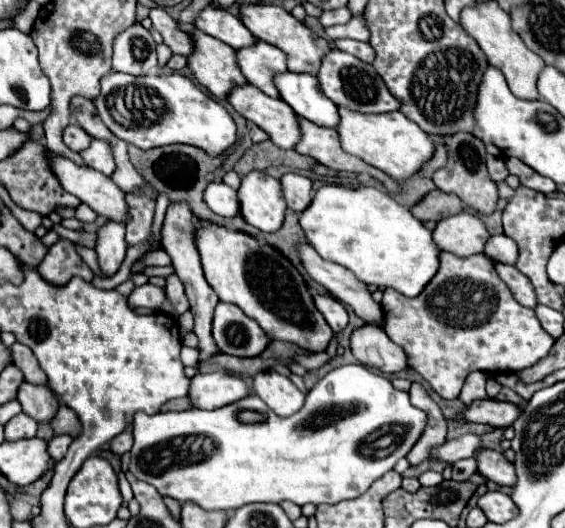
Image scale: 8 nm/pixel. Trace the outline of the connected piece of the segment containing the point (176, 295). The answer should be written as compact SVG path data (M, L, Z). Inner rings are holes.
M170 275L166 279L166 283L168 283L166 285L166 297L174 303L174 307L176 307L178 313L186 313L190 309L190 303L188 303L188 297L186 297L182 281L176 275Z

